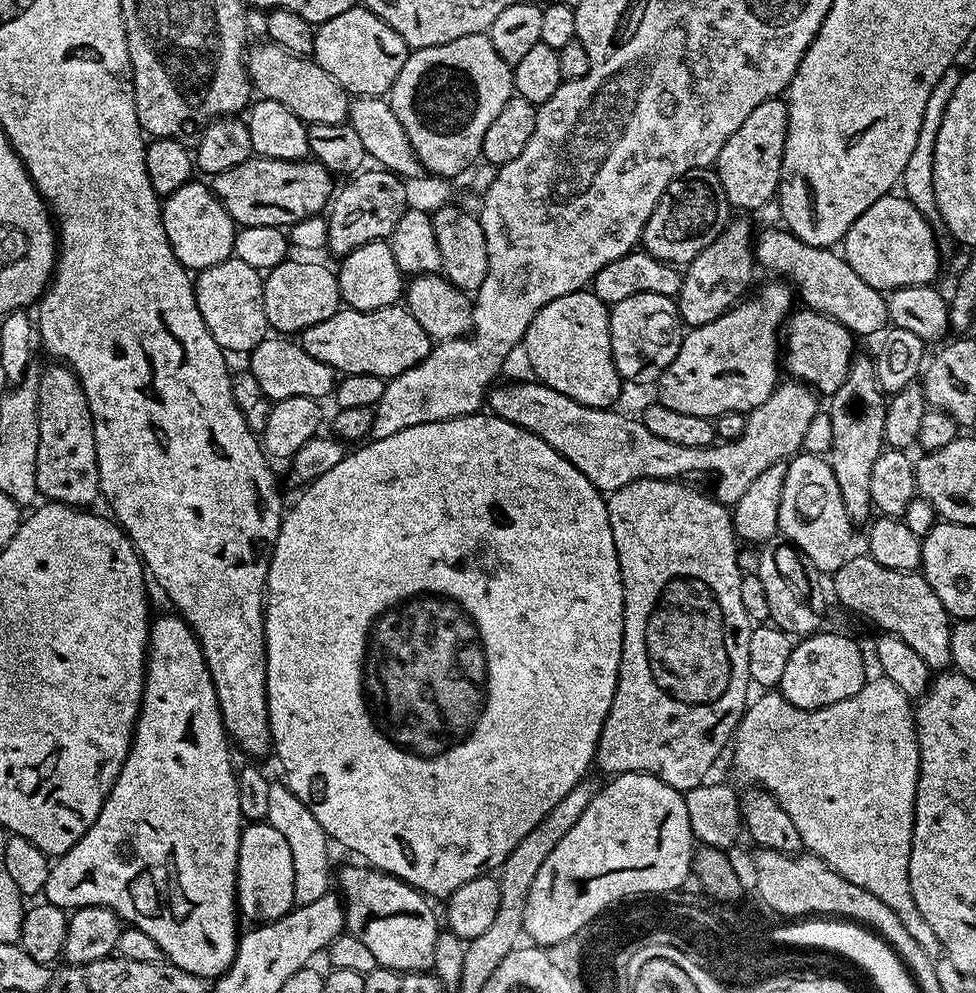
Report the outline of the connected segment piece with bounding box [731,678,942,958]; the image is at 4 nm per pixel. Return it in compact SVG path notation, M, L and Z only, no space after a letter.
M883 678L869 679L854 698L811 710L786 702L776 690L760 695L764 696L757 700L755 697L745 708L744 717L736 728L731 752L737 770L749 776L753 785L765 788L780 803L782 810L790 814L794 826L798 826L804 848L811 855L822 858L842 874L842 878L854 882L854 886L862 886L862 890L880 898L902 920L910 938L914 938L928 956L939 957L940 943L926 918L922 918L914 906L908 877L920 769L914 708L909 696L902 694L894 682Z

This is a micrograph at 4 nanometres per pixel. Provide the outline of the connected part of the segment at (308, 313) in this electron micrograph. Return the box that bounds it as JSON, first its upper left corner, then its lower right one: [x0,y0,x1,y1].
[263,260,342,334]

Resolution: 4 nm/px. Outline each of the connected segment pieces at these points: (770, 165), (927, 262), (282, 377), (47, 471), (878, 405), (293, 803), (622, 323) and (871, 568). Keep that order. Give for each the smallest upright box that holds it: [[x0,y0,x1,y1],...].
[[714,98,788,209],[842,194,940,294],[251,338,338,402],[36,366,101,509],[830,355,888,521],[268,780,332,905],[608,294,682,384],[831,554,953,670]]

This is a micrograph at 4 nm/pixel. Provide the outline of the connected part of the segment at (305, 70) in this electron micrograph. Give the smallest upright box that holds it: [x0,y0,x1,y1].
[246,42,349,124]

